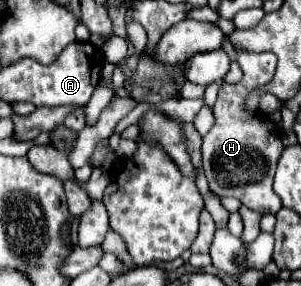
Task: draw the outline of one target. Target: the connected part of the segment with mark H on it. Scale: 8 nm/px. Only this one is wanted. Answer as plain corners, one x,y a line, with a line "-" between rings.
238,52
238,64
244,70
244,78
238,84
220,86
218,100
214,106
216,124
204,136
204,144
202,144
204,172
208,178
208,186
214,194
234,196
244,206
260,214
276,214
282,208
282,202
274,194
272,182
274,182
278,158
284,150
282,136
278,134
270,118
266,120
264,114
246,110
248,94
252,94
252,90
272,80
272,74
276,68
276,56
272,52
262,52
262,54

